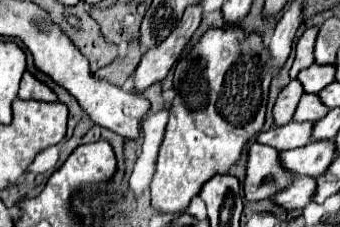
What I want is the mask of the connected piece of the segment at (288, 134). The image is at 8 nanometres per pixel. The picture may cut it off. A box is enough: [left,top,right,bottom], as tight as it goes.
[257,121,313,151]

